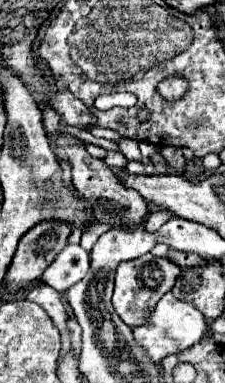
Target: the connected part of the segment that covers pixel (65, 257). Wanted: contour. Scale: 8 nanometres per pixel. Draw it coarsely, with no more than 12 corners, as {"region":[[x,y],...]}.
{"region":[[69,243],[41,281],[67,291],[89,269],[89,251]]}

